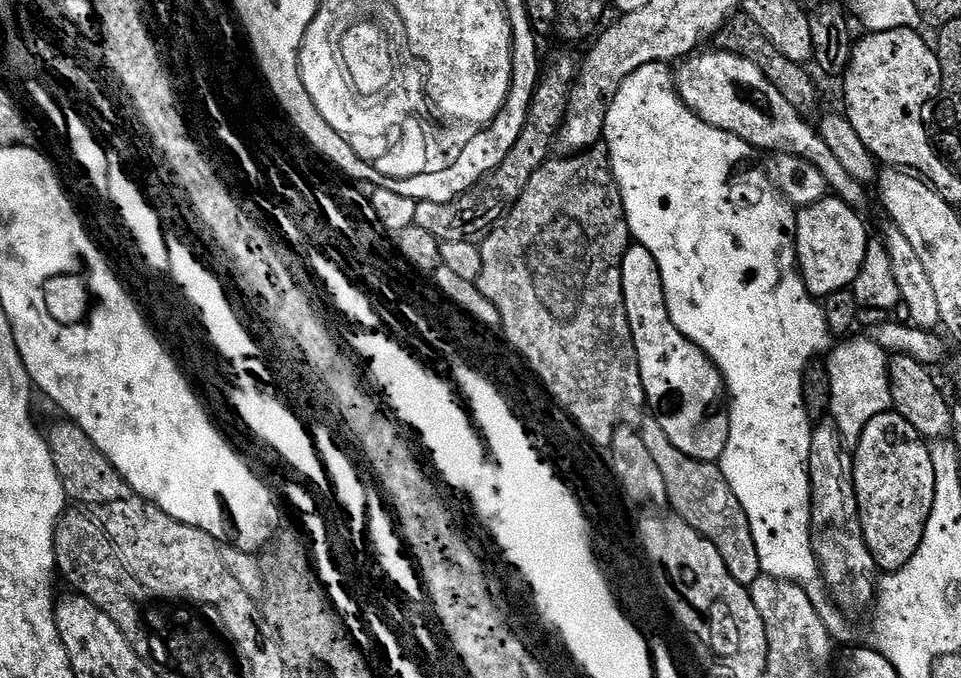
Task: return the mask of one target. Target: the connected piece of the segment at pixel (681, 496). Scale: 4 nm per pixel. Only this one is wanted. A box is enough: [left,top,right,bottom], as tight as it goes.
[638,414,762,586]

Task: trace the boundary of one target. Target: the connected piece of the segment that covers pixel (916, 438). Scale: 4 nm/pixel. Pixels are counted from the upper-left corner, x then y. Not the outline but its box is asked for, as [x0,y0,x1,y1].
[852,410,937,574]

